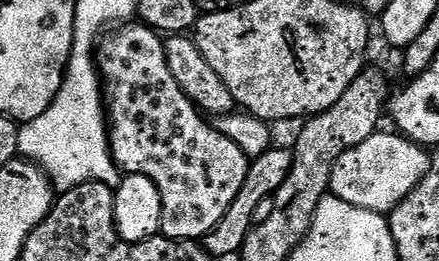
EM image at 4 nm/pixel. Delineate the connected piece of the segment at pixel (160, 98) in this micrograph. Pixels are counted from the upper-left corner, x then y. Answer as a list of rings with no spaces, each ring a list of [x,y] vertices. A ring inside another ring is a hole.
[[[128,22],[117,27],[99,45],[98,72],[106,97],[108,146],[112,150],[112,161],[121,173],[145,176],[158,186],[164,207],[161,236],[168,240],[203,241],[204,235],[222,222],[234,198],[238,198],[248,177],[249,158],[230,138],[213,128],[192,99],[180,89],[164,53],[164,40],[146,25]]]

